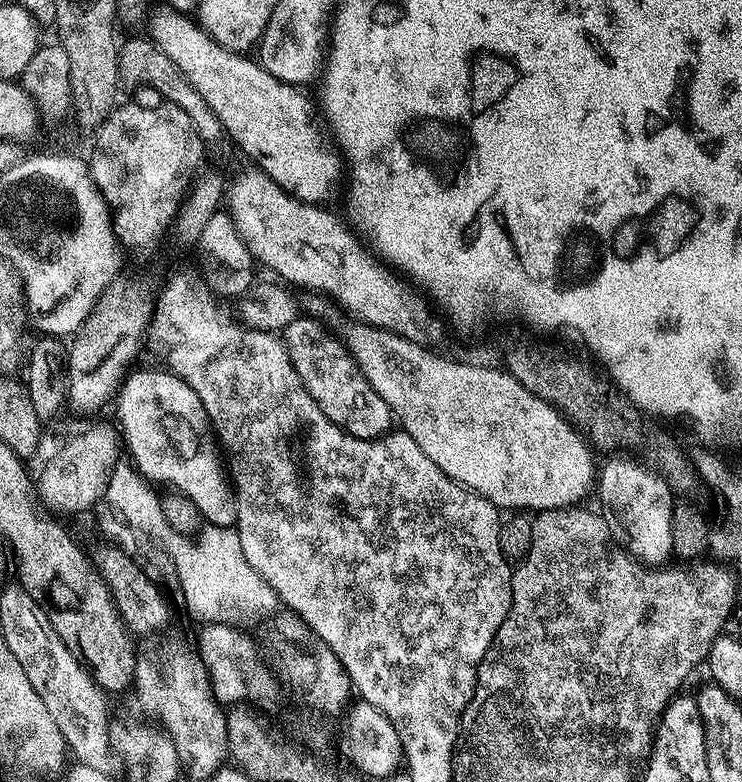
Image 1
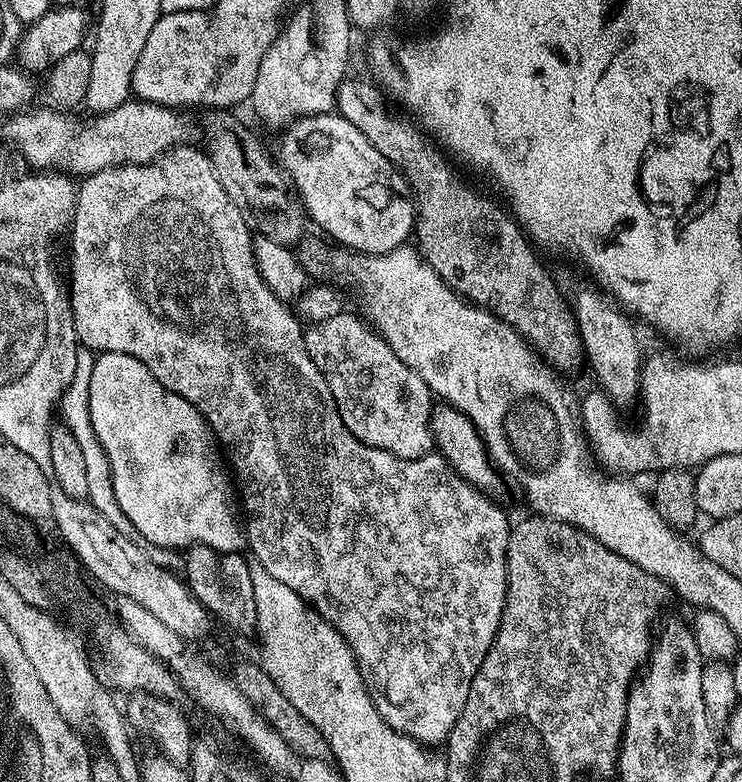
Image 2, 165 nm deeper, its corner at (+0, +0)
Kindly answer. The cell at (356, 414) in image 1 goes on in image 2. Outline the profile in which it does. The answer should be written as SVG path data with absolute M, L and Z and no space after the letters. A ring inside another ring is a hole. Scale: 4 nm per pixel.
M342 310L338 315L331 315L322 322L311 324L305 329L304 345L311 361L326 378L326 384L334 396L335 406L343 424L359 441L407 460L416 460L433 449L431 429L433 393L426 386L426 382L419 378L417 372L410 370L394 354L389 344L361 317L356 318Z

